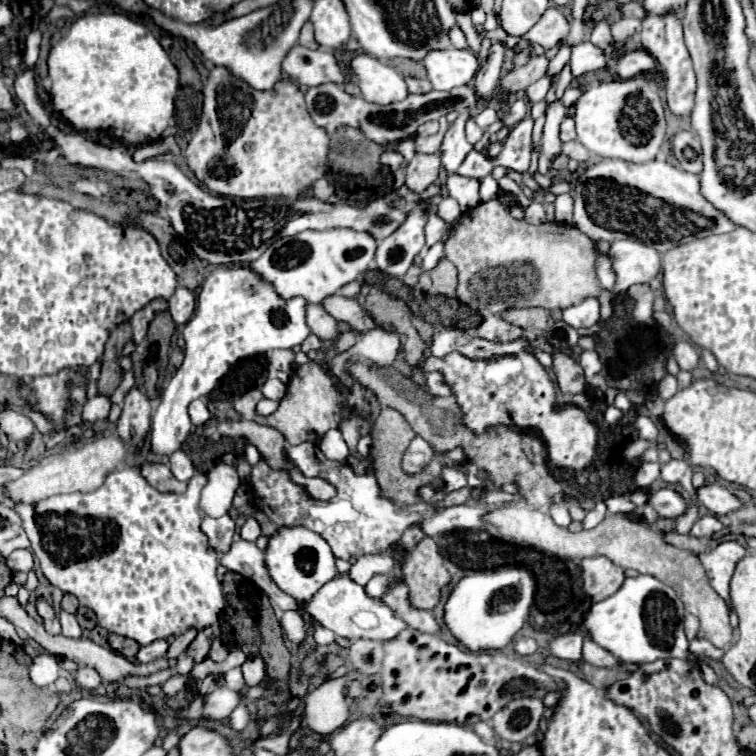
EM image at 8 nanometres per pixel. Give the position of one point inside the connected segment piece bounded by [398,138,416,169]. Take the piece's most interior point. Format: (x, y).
(406, 147)

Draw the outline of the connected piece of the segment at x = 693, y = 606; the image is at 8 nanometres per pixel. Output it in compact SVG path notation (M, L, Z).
M508 504L502 508L494 508L488 516L484 516L484 523L484 530L492 537L530 547L560 560L582 560L590 556L606 556L614 564L626 570L632 568L640 574L650 574L676 590L686 612L694 614L700 620L700 628L706 635L706 640L710 640L718 648L728 648L734 642L734 634L728 618L728 606L708 584L708 578L700 560L688 550L680 550L666 544L662 540L662 534L650 528L646 522L630 520L620 514L608 514L592 530L570 532L568 528L556 526L552 516L544 510L530 510L530 506Z

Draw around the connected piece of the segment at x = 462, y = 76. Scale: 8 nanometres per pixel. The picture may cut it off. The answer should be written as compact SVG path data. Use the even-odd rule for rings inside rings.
M446 48L446 50L432 50L422 60L428 80L432 82L434 90L452 90L456 86L464 86L472 82L478 60L470 50Z

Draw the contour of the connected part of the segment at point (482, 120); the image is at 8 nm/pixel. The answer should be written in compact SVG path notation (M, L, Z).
M488 106L480 116L476 116L476 124L480 126L480 128L488 128L492 122L496 122L498 120L498 114L496 114L496 110L494 110L494 106Z

